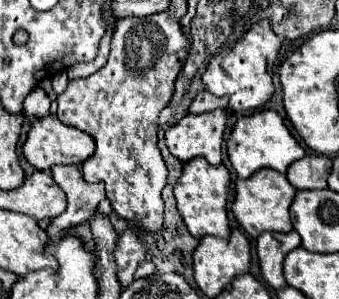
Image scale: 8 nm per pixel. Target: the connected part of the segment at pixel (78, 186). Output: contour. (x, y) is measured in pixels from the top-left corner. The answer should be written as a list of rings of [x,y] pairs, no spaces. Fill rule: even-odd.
[[[56,166],[52,168],[52,178],[68,196],[68,208],[51,220],[46,229],[49,240],[59,242],[72,226],[94,216],[104,198],[104,182],[86,182],[78,166]]]

